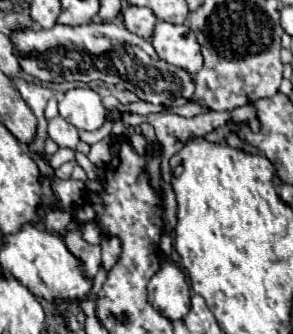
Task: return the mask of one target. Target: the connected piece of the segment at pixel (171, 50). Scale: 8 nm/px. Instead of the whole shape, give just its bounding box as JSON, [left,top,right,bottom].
[151,21,203,75]

